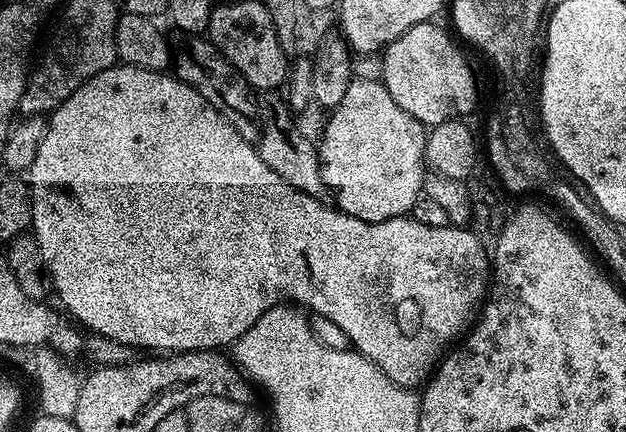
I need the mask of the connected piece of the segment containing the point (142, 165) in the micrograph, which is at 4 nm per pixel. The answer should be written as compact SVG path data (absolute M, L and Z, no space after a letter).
M115 64L111 69L99 72L93 78L88 78L78 90L71 92L71 96L67 96L67 100L63 100L63 104L59 104L59 108L48 115L47 121L49 123L47 136L43 136L43 144L39 144L39 152L35 152L35 164L31 164L31 168L27 171L29 196L33 199L33 224L31 233L39 244L39 252L41 253L41 259L45 265L44 271L48 281L51 283L52 293L54 290L54 292L57 293L58 300L65 305L66 311L64 310L64 313L68 315L74 323L82 322L82 324L77 324L84 327L86 331L89 329L94 330L97 334L101 334L97 336L100 336L102 339L117 342L121 346L131 346L138 351L216 351L218 348L232 347L233 343L240 340L243 336L243 332L247 332L247 328L251 328L251 324L255 324L255 320L259 320L259 316L263 316L263 312L267 312L271 307L280 306L282 304L296 304L306 311L331 320L331 324L335 324L339 328L339 332L345 334L346 343L348 343L352 349L356 350L358 354L362 354L364 358L371 360L371 364L375 364L380 368L394 384L402 388L417 388L432 375L435 367L440 363L441 359L445 357L450 347L474 325L475 319L478 317L479 311L487 297L487 291L491 281L491 254L487 246L484 246L484 244L480 242L482 239L478 237L472 229L464 226L451 225L444 226L443 228L430 228L428 224L419 224L419 220L415 220L411 216L392 218L391 220L383 220L382 222L368 222L367 220L359 220L350 214L344 214L342 210L338 210L332 205L329 205L330 207L324 206L324 204L320 202L322 200L320 197L299 192L295 188L291 188L291 184L287 184L287 180L283 180L283 176L275 176L275 172L271 172L271 168L267 168L267 164L261 159L260 149L258 149L254 143L243 140L243 136L239 136L239 132L235 132L235 128L231 128L231 124L227 124L227 120L223 120L223 116L219 116L219 112L215 112L215 108L211 104L207 104L207 100L203 100L203 96L199 96L199 92L195 92L186 82L180 82L172 73L159 70L144 70L138 66Z

